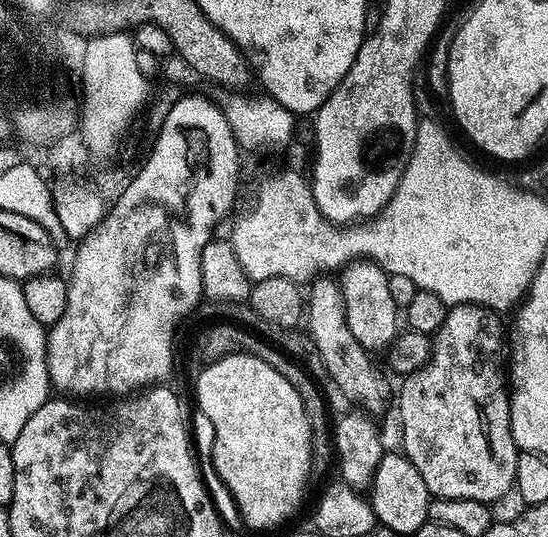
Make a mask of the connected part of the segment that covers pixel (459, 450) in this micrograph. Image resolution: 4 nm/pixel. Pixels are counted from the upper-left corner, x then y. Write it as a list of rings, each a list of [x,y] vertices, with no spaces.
[[[466,302],[463,306],[451,306],[447,309],[446,319],[444,320],[444,324],[440,324],[440,328],[436,331],[435,334],[432,335],[432,356],[428,360],[428,364],[424,364],[424,368],[420,368],[416,372],[412,372],[411,374],[405,375],[401,379],[402,387],[398,390],[398,418],[402,421],[402,446],[400,446],[401,453],[406,455],[406,459],[412,463],[412,465],[416,468],[416,472],[420,472],[420,476],[424,476],[424,484],[428,484],[428,492],[434,498],[463,498],[464,500],[480,500],[481,502],[485,502],[487,504],[495,504],[494,502],[498,502],[502,497],[505,496],[506,493],[511,493],[514,490],[514,481],[516,480],[516,460],[519,456],[519,448],[518,445],[514,442],[514,437],[512,436],[512,428],[510,427],[510,392],[508,389],[508,338],[504,333],[504,326],[502,330],[502,322],[497,313],[495,311],[489,310],[486,306],[474,306],[471,302]]]

